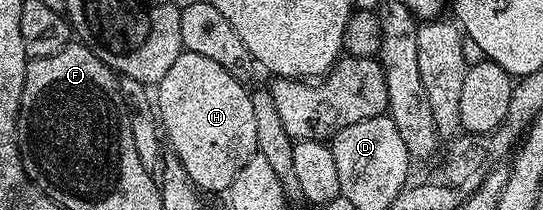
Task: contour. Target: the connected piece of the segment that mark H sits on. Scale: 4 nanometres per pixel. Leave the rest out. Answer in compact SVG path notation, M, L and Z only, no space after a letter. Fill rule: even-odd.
M182 51L170 71L161 79L154 89L154 105L158 110L158 120L162 126L163 136L170 144L171 152L186 167L186 175L192 180L197 190L208 193L223 194L234 183L234 175L246 167L251 157L257 156L258 130L254 119L254 103L252 94L239 81L221 67L214 63L214 59L206 59L206 55L194 55Z

